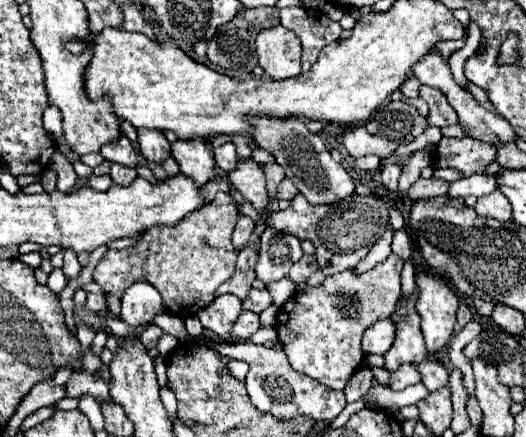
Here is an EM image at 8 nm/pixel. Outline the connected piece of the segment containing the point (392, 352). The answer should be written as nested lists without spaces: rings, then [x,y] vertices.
[[[418,290],[412,292],[412,296],[400,296],[396,302],[394,312],[398,314],[400,308],[404,308],[404,316],[396,316],[396,340],[392,348],[384,354],[386,358],[386,370],[396,370],[400,364],[412,364],[420,362],[428,356],[424,338],[420,332],[420,314],[416,312],[416,296]]]

